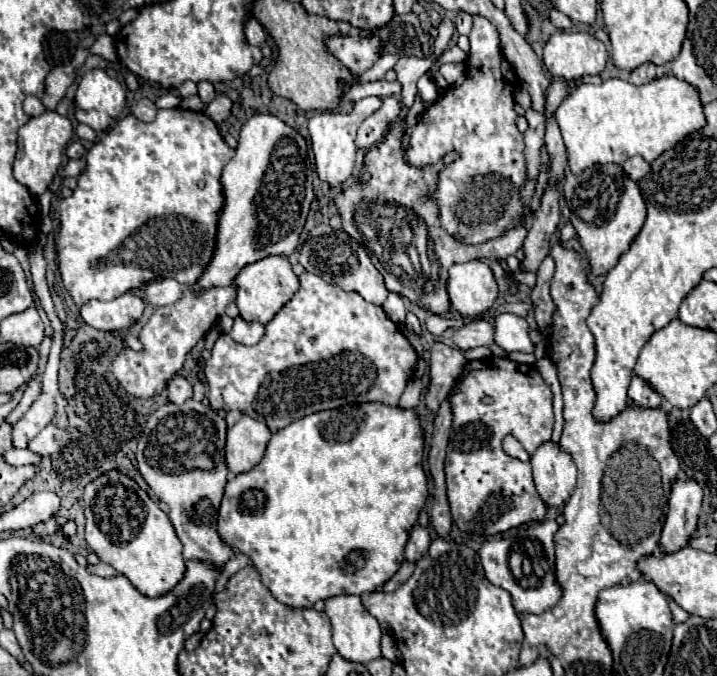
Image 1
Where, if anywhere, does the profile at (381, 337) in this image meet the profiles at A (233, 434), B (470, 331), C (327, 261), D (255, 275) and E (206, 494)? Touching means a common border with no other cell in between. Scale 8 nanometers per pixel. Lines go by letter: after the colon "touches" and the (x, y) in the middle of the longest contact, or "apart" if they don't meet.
A: touches (258, 421)
B: apart
C: touches (344, 289)
D: touches (285, 302)
E: touches (210, 405)

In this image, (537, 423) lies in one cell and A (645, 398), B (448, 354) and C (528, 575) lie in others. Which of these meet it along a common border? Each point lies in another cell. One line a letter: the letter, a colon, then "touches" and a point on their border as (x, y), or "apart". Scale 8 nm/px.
A: apart
B: touches (456, 379)
C: touches (530, 522)

